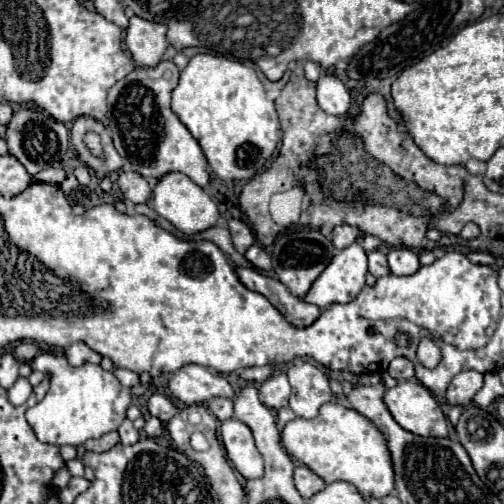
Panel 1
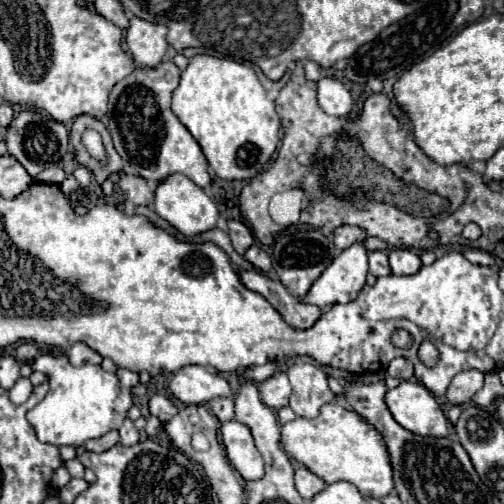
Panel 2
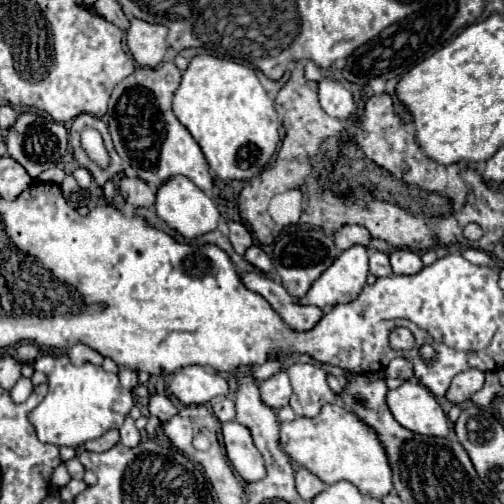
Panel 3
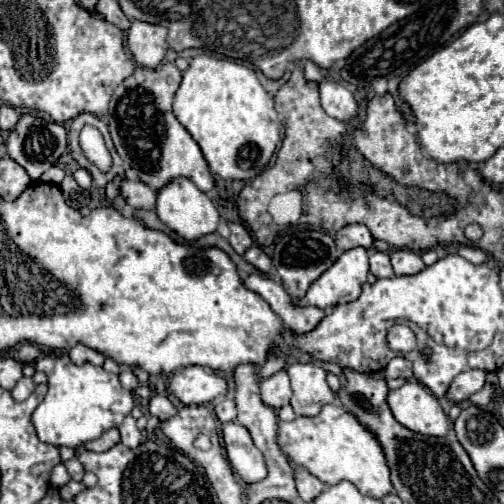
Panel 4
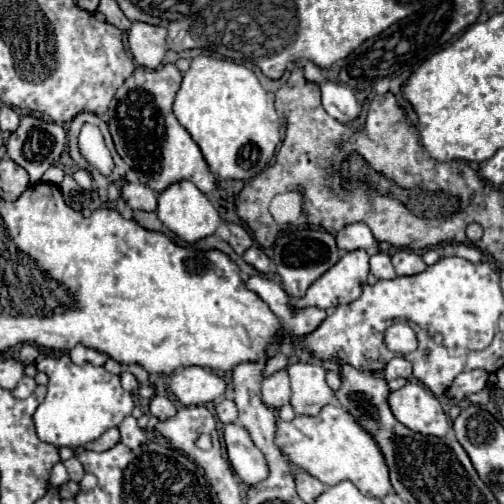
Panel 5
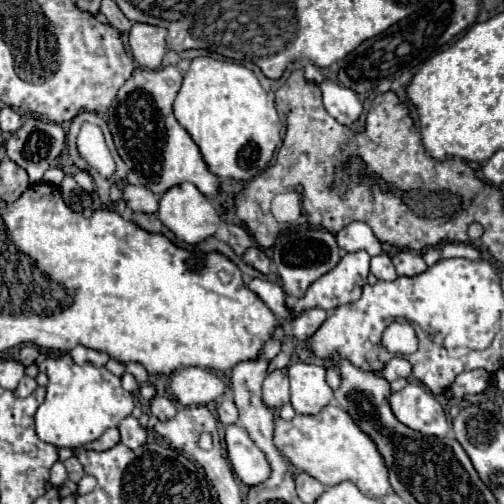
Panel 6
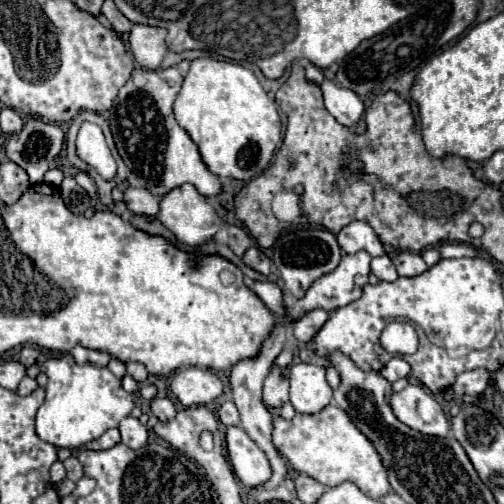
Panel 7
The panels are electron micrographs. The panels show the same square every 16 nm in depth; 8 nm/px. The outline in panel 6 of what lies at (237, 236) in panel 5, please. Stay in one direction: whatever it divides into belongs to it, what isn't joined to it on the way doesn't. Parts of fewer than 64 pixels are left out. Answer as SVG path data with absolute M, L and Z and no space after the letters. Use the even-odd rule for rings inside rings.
M230 224L228 230L230 230L228 246L230 246L238 256L242 256L242 254L252 246L252 238L250 238L250 234L248 234L242 226L234 226L234 224Z

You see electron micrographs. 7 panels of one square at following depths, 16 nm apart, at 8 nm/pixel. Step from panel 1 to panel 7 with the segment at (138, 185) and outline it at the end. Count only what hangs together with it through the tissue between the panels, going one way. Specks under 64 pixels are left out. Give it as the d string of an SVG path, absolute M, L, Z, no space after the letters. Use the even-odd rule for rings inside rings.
M128 186L124 192L124 202L132 214L140 214L146 218L154 218L160 212L158 200L150 192L144 192L144 188Z

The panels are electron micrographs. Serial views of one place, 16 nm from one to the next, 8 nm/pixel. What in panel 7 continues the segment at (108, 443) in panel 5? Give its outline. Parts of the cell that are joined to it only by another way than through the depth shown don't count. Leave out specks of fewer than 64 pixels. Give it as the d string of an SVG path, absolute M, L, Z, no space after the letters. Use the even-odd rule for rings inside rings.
M110 428L110 430L106 430L98 440L88 442L86 448L88 448L88 450L108 450L108 448L112 448L112 446L118 444L118 442L120 442L120 432L118 432L118 428Z

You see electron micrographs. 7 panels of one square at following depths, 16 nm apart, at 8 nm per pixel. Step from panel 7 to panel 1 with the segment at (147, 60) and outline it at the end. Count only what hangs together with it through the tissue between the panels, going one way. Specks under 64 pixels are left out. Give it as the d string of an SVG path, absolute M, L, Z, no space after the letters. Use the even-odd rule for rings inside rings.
M132 16L126 30L126 46L138 66L156 66L168 48L164 24Z

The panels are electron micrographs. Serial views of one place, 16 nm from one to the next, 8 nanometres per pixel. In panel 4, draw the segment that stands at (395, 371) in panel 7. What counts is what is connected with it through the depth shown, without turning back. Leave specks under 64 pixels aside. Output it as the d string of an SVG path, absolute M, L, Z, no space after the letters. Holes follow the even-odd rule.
M396 356L388 362L388 366L384 368L384 376L386 378L412 378L412 364L402 358L402 356Z

